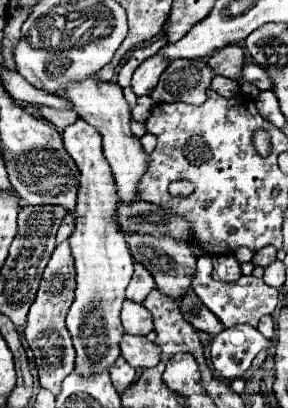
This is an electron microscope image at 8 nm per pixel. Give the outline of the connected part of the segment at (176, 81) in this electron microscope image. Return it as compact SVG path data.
M172 60L162 72L162 78L152 92L152 100L156 104L186 102L198 106L206 102L204 94L210 88L212 78L214 74L206 60Z

